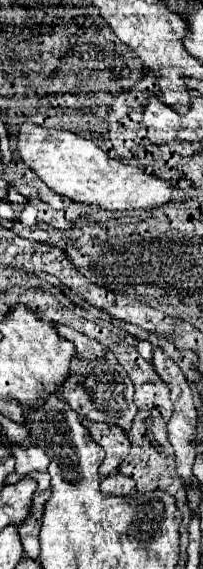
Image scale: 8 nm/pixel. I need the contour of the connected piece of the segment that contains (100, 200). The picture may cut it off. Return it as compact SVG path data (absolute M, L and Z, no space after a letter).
M23 122L17 134L17 150L21 154L21 160L53 192L67 196L75 202L95 204L103 210L135 210L135 208L155 208L171 200L185 200L179 188L159 180L157 176L145 174L137 166L129 166L107 156L97 144L73 132Z

